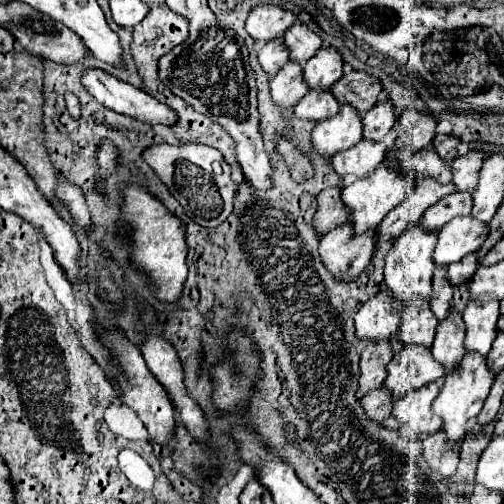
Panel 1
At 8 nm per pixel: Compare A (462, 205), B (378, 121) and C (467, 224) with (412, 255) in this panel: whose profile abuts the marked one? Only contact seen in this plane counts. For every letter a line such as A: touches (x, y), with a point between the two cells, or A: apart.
A: touches (424, 230)
B: apart
C: touches (433, 249)

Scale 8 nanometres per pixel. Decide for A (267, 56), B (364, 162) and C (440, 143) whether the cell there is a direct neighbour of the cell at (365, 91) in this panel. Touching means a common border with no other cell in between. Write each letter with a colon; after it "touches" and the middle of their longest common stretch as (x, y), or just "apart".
A: apart
B: apart
C: apart

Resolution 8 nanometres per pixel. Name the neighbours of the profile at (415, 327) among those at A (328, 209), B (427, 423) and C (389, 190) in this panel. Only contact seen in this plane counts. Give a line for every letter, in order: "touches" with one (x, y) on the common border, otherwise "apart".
A: apart
B: apart
C: apart

